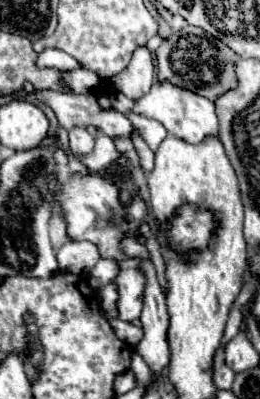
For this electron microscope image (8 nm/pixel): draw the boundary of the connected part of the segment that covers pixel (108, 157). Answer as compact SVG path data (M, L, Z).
M97 129L97 137L95 137L95 149L89 155L79 157L79 161L95 173L103 173L109 169L109 165L119 157L119 151L113 145L113 139L103 135L103 131Z

